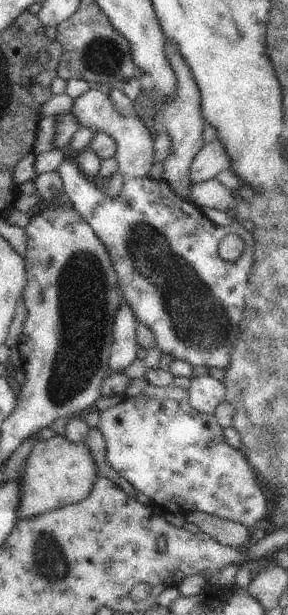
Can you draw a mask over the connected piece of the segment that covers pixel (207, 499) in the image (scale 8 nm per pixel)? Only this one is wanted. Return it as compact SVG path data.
M147 384L144 390L135 397L122 400L106 411L100 412L100 422L97 428L102 431L106 442L106 462L120 476L126 478L137 492L142 492L142 494L145 494L150 500L154 501L158 506L158 511L163 510L164 512L181 515L189 512L201 512L204 515L220 517L221 519L246 525L250 529L255 529L259 521L265 518L267 508L264 487L258 482L258 478L251 464L248 462L246 454L244 454L242 448L234 448L226 442L223 435L223 428L218 424L214 415L210 413L199 413L190 404L188 389L183 389L174 384L168 385L167 387L155 387L154 385Z

